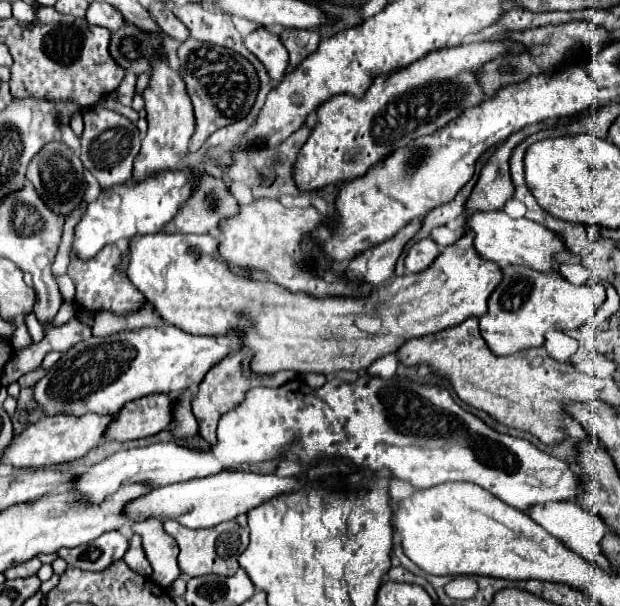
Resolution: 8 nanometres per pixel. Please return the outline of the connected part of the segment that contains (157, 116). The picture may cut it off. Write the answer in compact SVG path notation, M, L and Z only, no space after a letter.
M164 54L152 58L150 82L142 92L142 98L146 102L146 112L148 112L148 134L134 162L134 182L144 180L154 170L184 168L186 164L180 160L180 152L188 150L188 142L194 132L194 112L192 112L192 102L186 94L186 86L180 74L170 68L168 58L164 58Z

